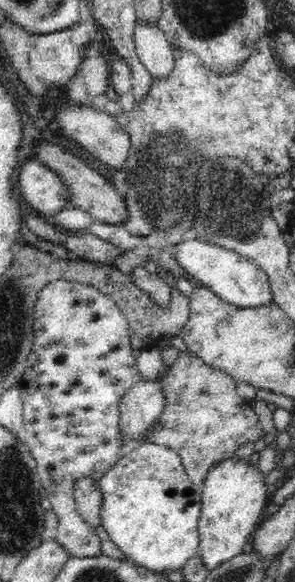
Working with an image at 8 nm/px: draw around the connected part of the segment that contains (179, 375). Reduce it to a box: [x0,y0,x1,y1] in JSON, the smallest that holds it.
[145,351,264,485]

